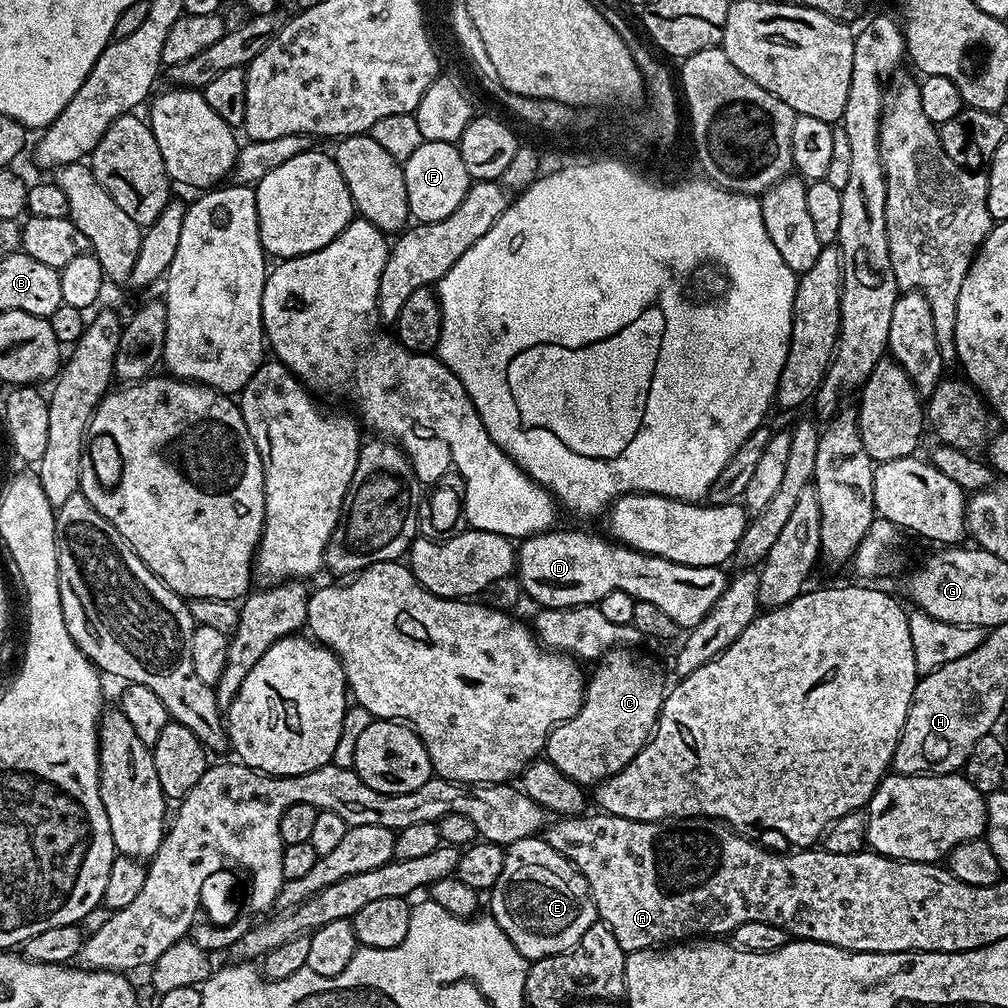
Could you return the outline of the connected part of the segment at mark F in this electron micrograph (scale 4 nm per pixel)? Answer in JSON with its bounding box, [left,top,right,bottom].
[403,140,470,224]

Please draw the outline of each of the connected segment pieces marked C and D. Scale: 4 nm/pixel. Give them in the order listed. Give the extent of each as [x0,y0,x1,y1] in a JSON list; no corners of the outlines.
[[545,646,666,786],[516,530,729,630]]

